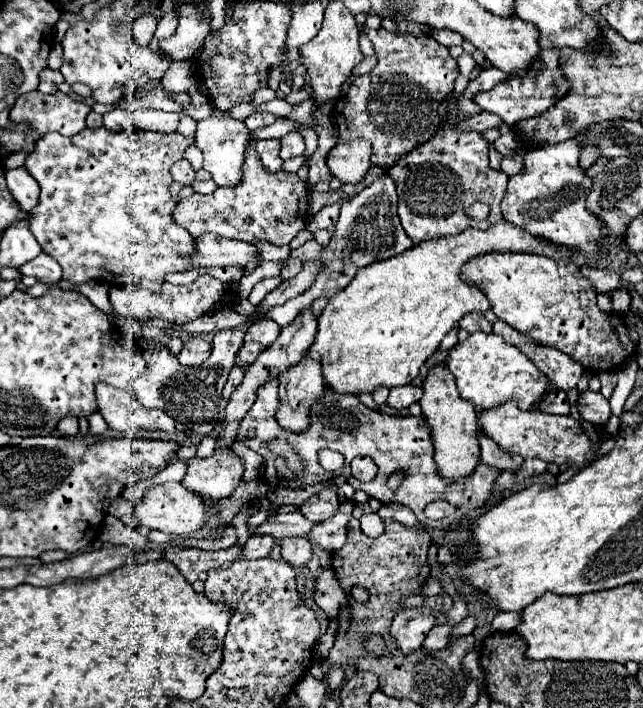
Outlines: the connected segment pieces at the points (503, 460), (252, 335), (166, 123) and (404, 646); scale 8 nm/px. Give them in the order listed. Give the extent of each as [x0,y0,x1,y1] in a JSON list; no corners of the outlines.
[[478,432,522,470],[244,320,280,346],[132,110,178,132],[390,608,436,654]]

